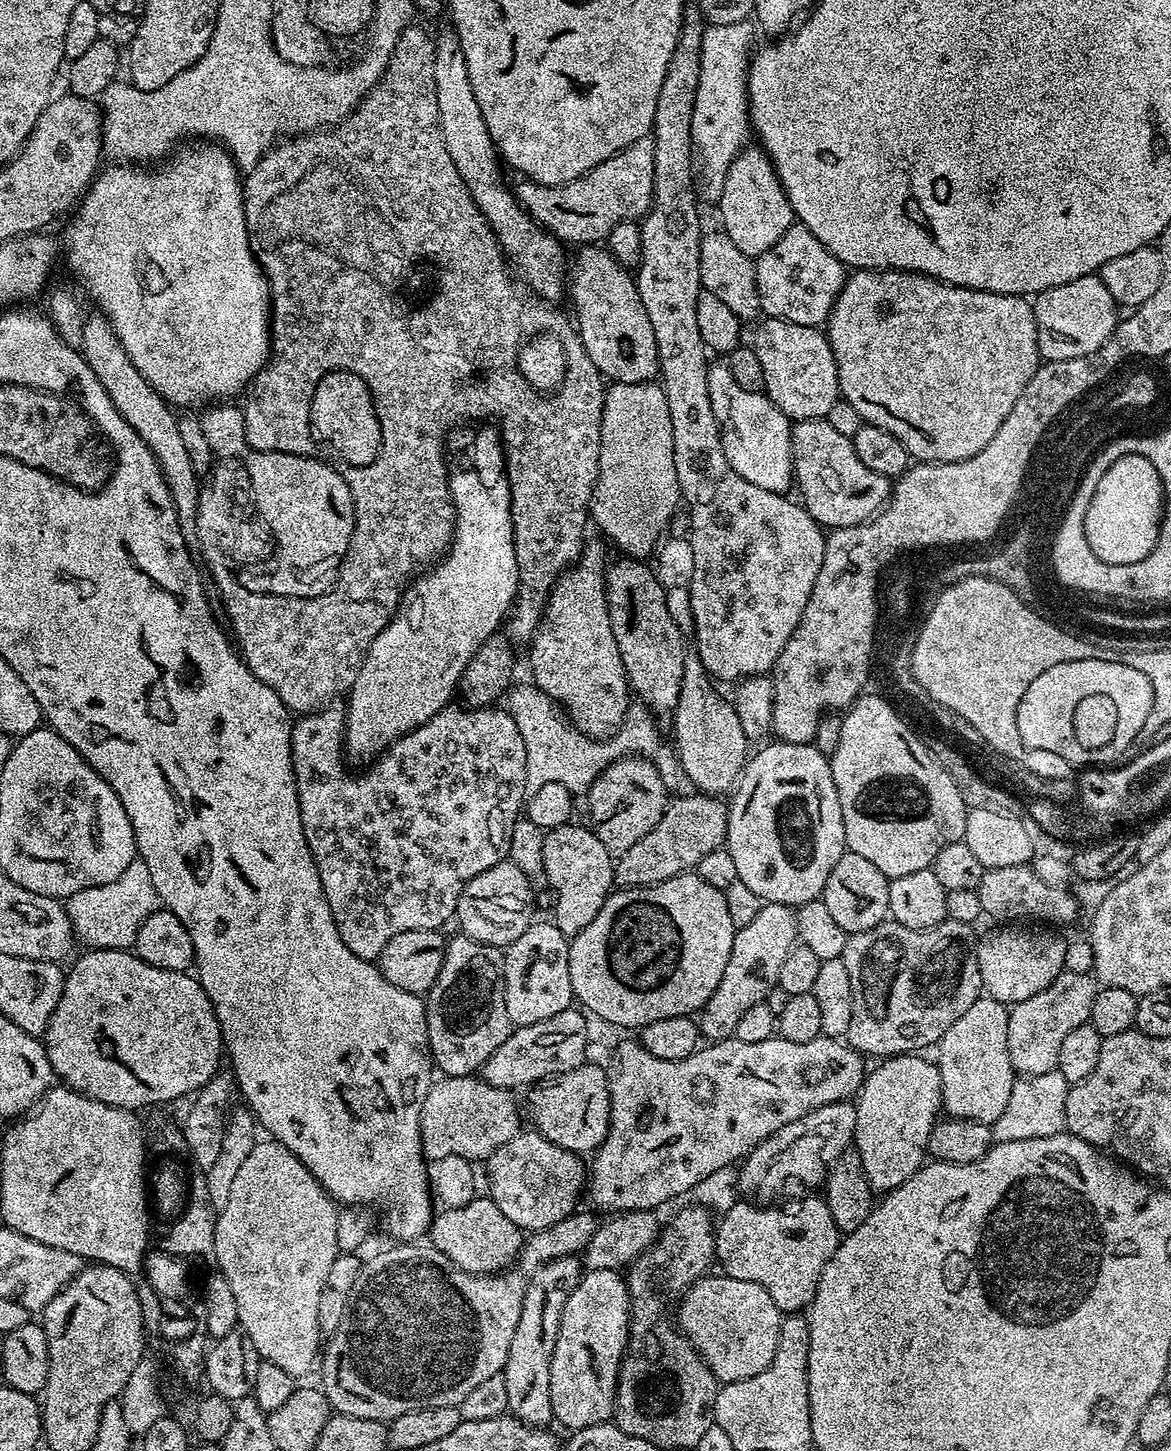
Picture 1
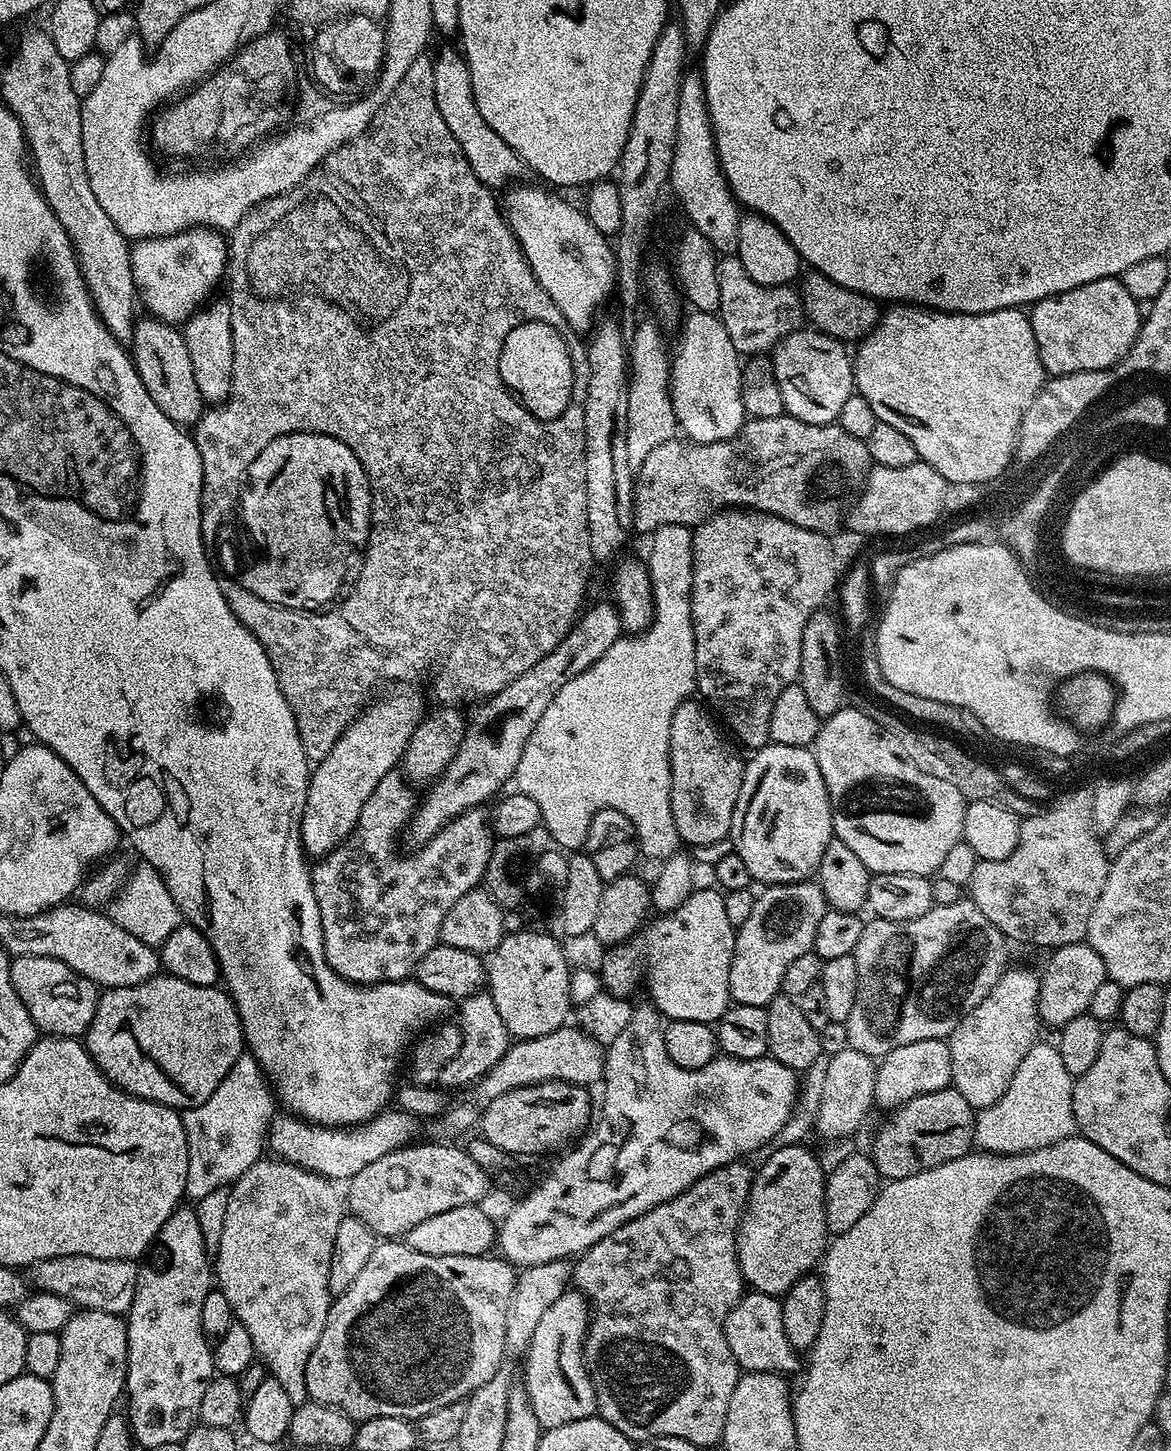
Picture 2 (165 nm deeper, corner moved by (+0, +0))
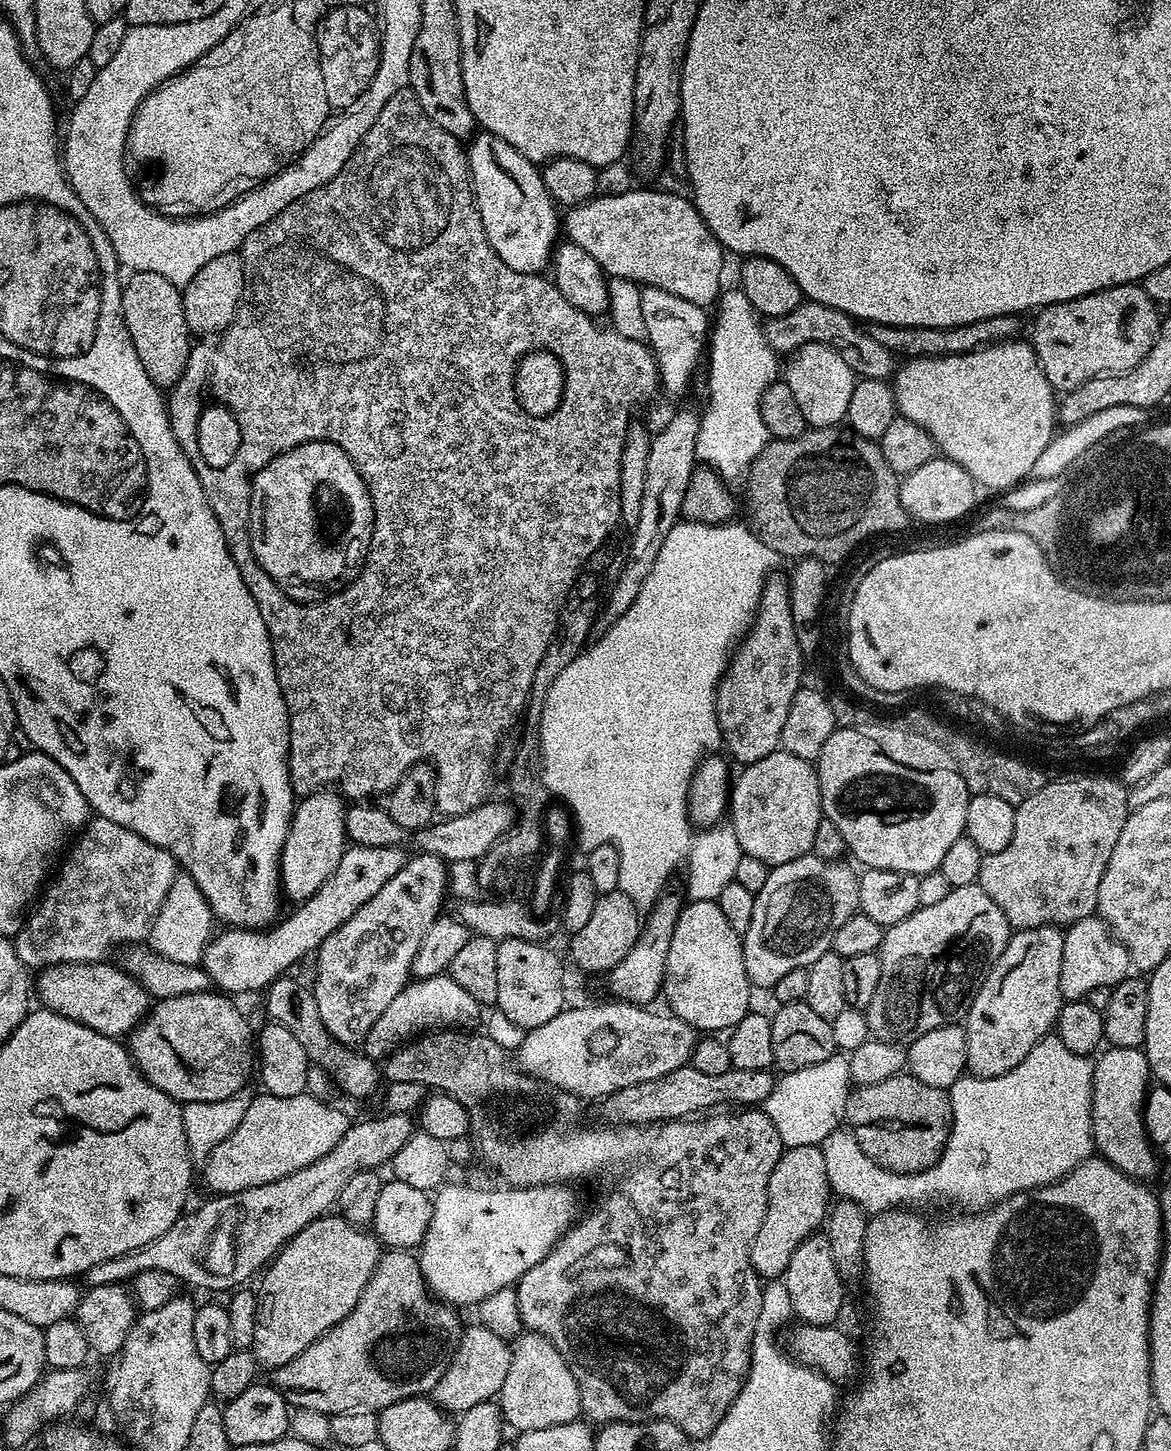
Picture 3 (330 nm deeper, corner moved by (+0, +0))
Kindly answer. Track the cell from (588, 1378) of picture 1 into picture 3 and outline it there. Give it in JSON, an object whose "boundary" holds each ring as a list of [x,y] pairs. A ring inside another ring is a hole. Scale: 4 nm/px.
{"boundary":[[[525,1331],[512,1344],[510,1370],[498,1397],[503,1423],[517,1433],[526,1430],[546,1430],[546,1426],[574,1424],[581,1419],[578,1382],[566,1366],[562,1354],[537,1332]]]}

